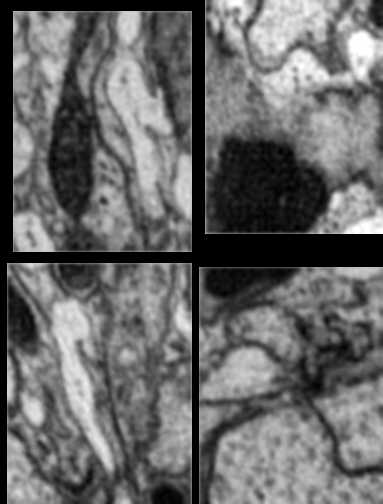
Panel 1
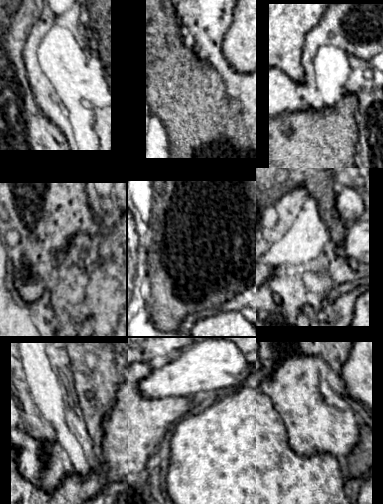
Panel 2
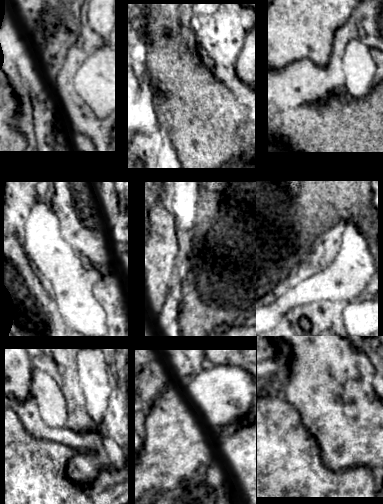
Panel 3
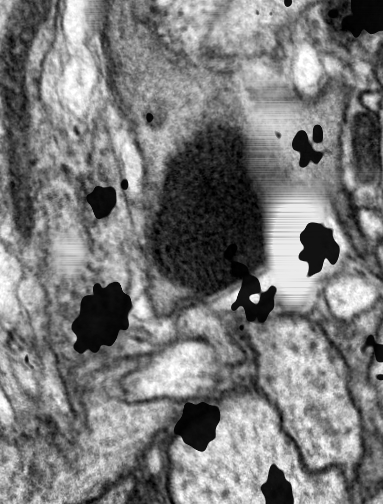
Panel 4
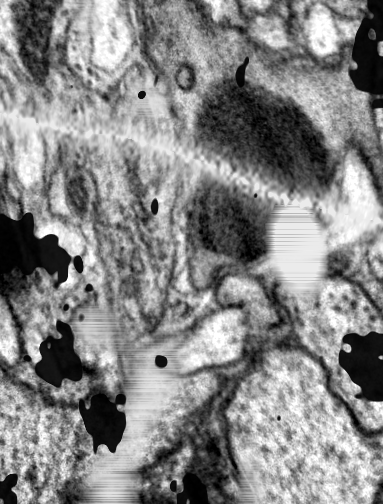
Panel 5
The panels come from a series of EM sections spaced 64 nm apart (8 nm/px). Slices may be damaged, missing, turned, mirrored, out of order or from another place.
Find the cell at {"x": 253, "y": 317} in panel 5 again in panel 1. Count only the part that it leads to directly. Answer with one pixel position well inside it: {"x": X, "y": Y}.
{"x": 273, "y": 327}

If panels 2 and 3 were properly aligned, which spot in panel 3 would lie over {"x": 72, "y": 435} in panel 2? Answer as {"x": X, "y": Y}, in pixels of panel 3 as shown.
{"x": 115, "y": 441}

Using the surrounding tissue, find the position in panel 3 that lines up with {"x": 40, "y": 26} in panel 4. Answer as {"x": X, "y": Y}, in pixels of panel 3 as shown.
{"x": 64, "y": 20}

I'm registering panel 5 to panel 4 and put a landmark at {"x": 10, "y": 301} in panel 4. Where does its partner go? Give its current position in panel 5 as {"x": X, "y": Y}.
{"x": 75, "y": 279}

